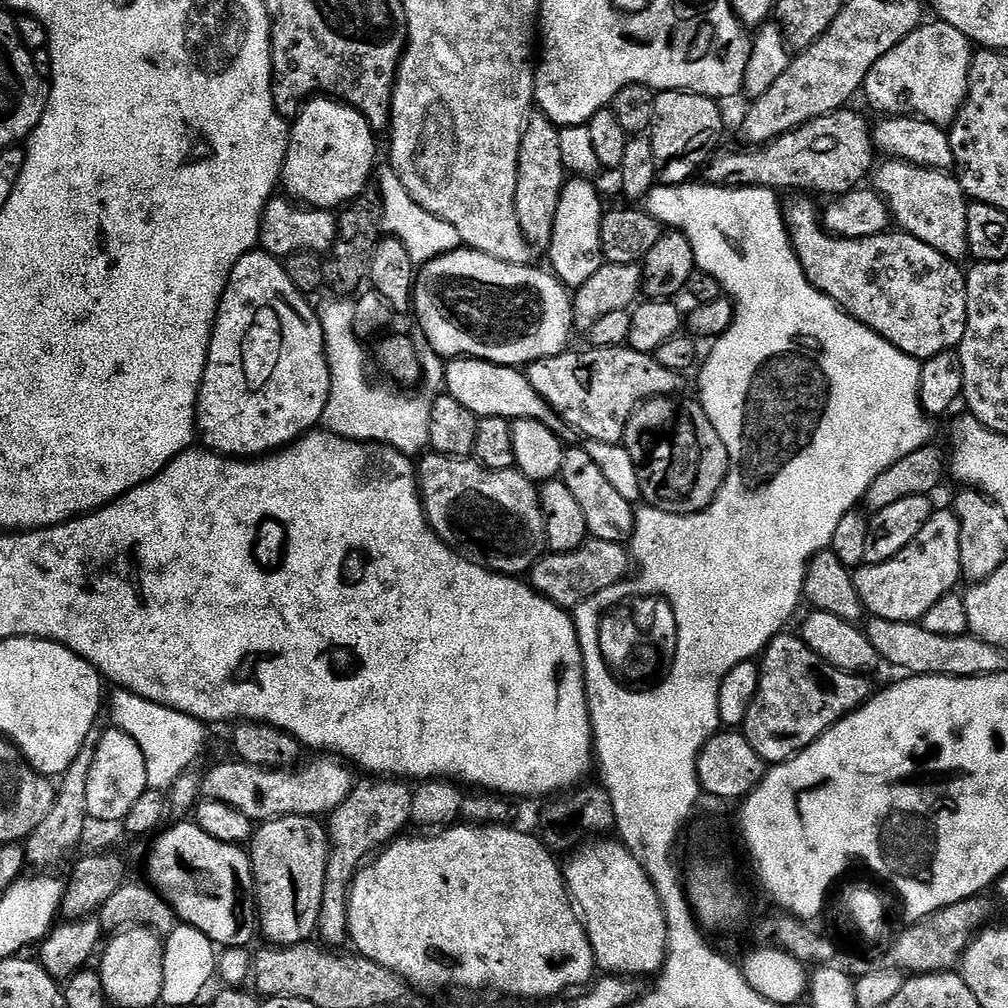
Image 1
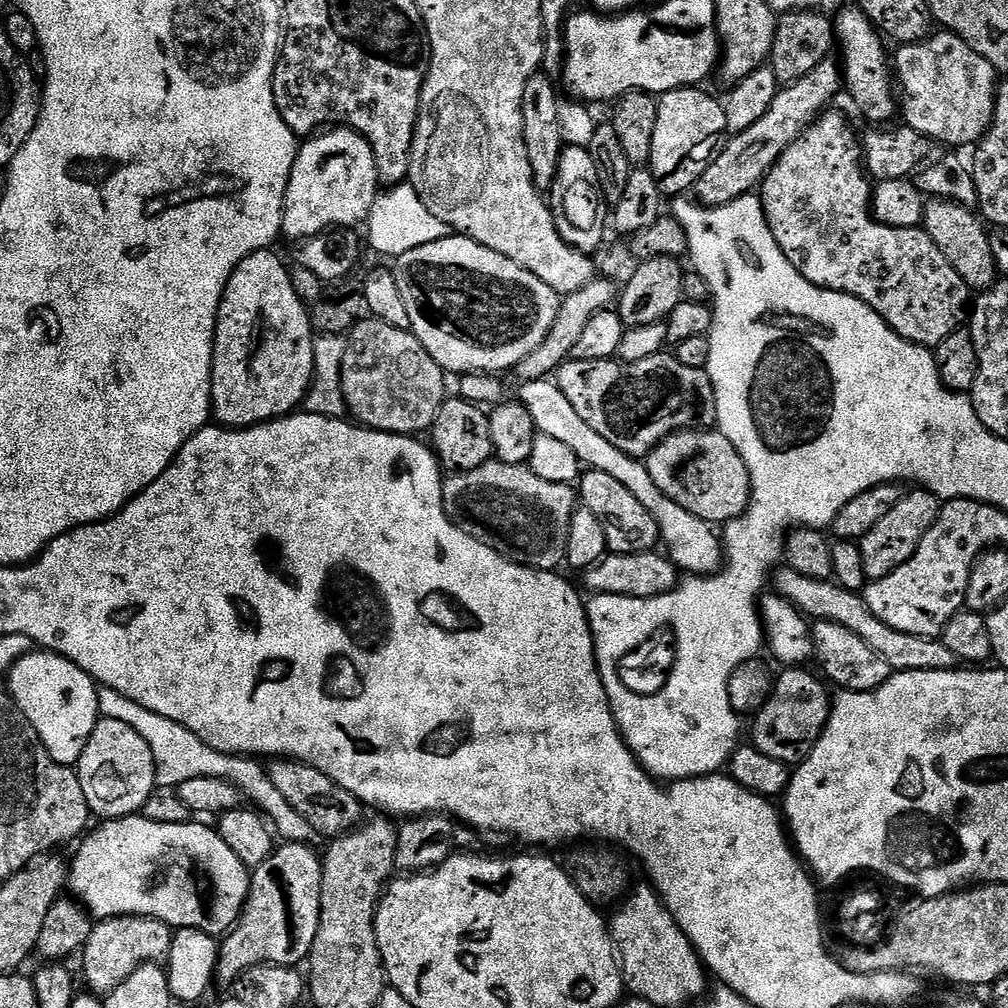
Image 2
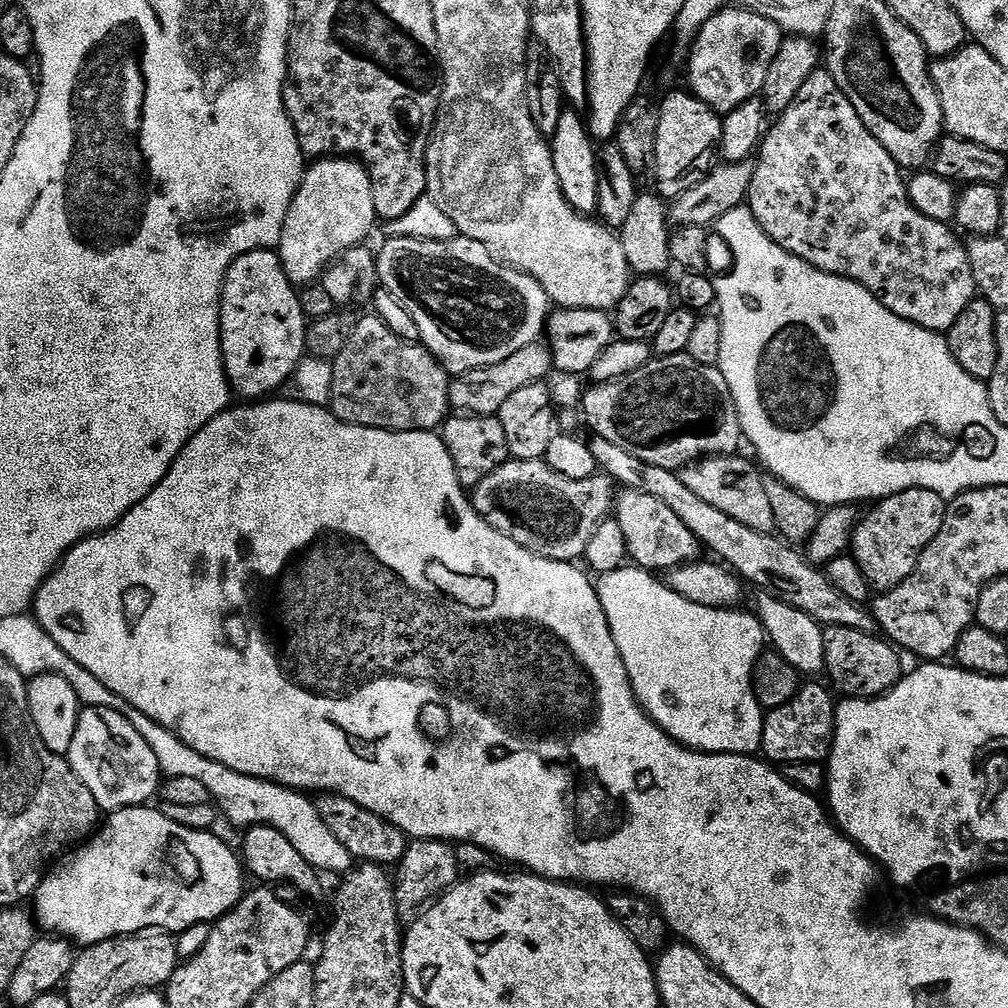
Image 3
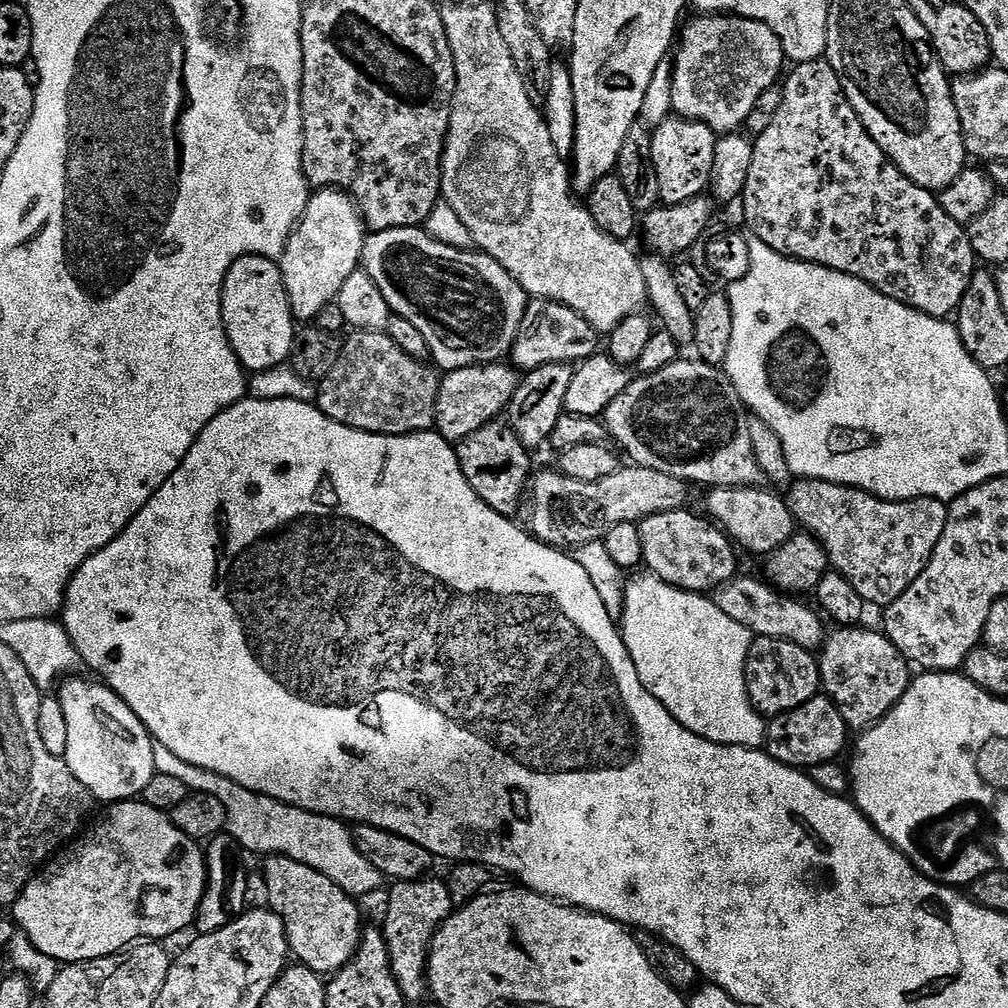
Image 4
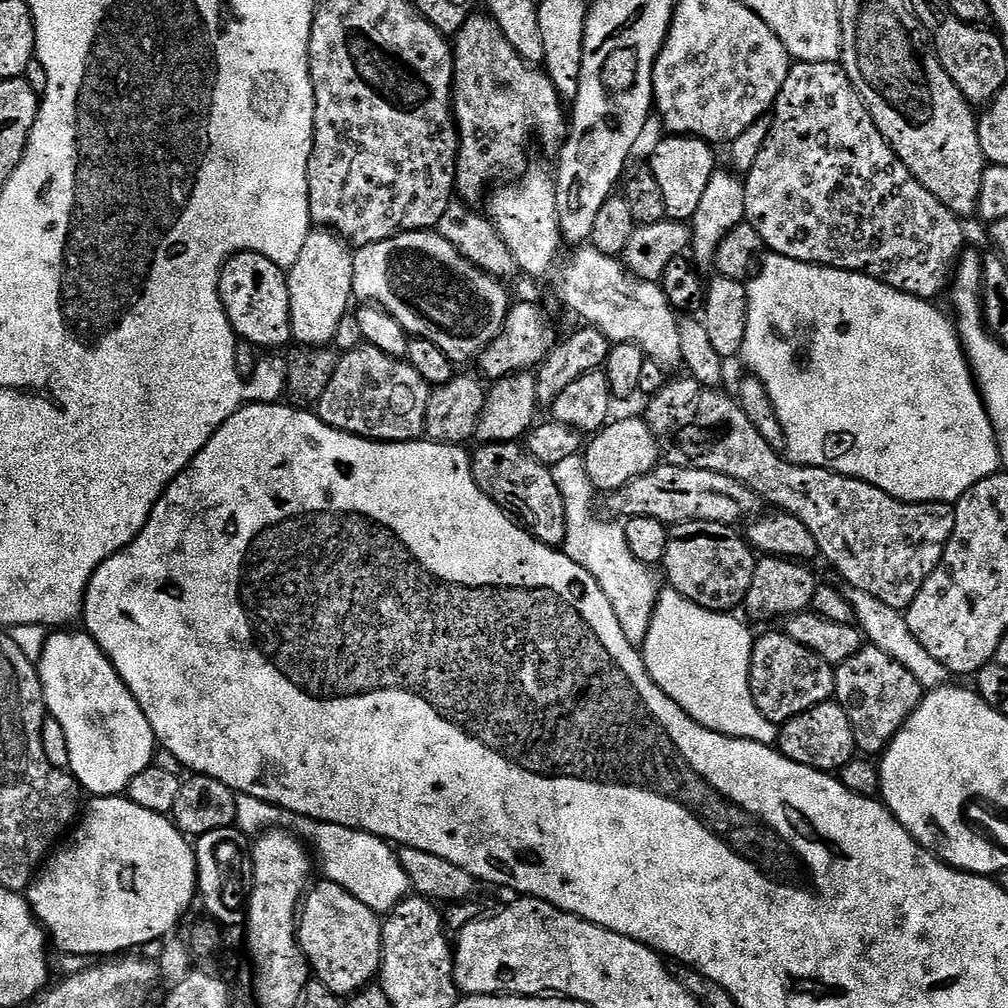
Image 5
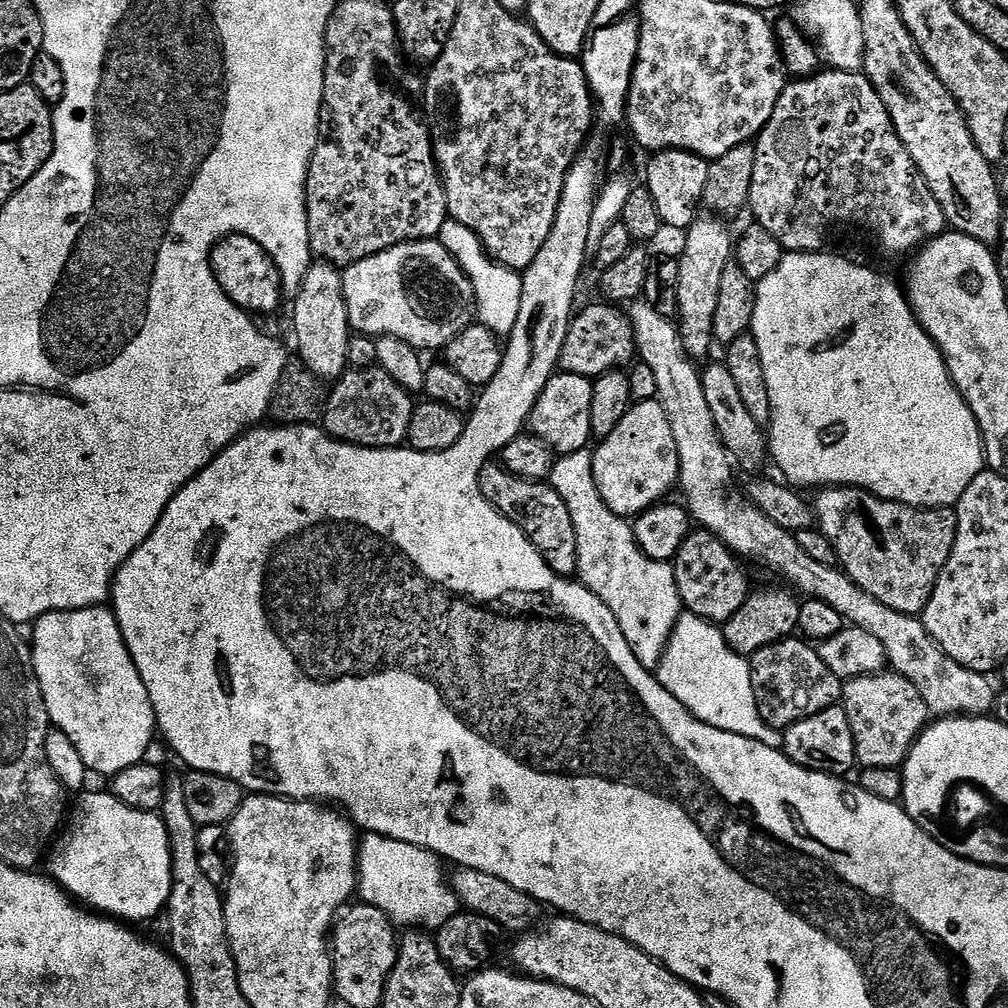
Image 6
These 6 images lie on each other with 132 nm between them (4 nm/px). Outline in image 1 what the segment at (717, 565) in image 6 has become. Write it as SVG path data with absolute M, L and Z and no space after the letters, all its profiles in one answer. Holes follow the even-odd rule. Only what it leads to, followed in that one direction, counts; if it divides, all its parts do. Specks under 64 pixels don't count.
M584 446L565 447L559 479L564 481L566 490L570 490L570 494L574 494L575 500L578 501L582 515L586 518L591 539L623 545L631 541L632 531L636 528L636 508L632 502L618 494L606 475L602 474L602 470L590 458Z

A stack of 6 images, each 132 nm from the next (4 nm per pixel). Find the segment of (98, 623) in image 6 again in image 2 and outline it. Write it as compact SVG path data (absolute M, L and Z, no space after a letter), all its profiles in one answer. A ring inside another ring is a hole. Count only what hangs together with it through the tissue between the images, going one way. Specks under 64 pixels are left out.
M101 718L94 726L94 734L90 734L90 742L86 742L86 750L82 750L80 755L78 775L82 782L82 794L86 794L89 813L96 815L97 812L100 818L119 818L139 813L157 787L156 763L154 754L150 754L150 746L142 742L142 734L130 730L126 722L117 720Z

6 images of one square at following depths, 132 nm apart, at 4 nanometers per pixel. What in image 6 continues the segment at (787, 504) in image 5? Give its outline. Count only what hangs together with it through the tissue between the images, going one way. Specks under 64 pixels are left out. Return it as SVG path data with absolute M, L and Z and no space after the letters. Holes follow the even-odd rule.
M824 486L815 496L815 523L830 538L845 575L890 610L919 617L954 550L958 534L955 507L915 508L847 486Z

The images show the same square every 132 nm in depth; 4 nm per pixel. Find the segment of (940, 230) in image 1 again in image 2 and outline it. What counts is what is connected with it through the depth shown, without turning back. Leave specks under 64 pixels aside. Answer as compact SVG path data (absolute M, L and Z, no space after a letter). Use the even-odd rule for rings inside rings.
M929 199L924 206L922 227L930 234L930 238L934 238L938 250L946 254L950 266L958 270L958 274L966 281L969 289L987 290L997 283L998 273L994 254L990 248L989 229L973 209L964 208L952 200Z

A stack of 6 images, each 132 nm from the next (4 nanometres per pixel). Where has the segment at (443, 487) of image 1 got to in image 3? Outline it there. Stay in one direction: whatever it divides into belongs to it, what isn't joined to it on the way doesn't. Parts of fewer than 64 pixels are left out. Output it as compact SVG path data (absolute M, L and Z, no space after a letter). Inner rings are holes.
M509 459L498 470L489 472L482 482L471 489L470 499L474 510L494 530L506 538L518 542L535 556L551 560L576 562L583 557L594 530L603 520L609 519L614 508L614 481L609 476L597 474L590 478L566 478L549 466L547 460L513 460Z

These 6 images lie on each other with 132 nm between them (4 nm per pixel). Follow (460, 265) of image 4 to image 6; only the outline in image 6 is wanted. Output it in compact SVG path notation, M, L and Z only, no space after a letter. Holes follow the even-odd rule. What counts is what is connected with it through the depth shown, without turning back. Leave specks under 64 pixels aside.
M436 238L431 240L412 240L408 244L399 244L390 250L382 250L370 258L362 258L362 262L351 264L349 268L343 269L342 275L344 278L344 301L348 311L348 322L351 331L356 334L363 334L373 338L393 336L394 338L402 338L402 342L410 342L410 346L414 346L417 350L425 350L424 348L442 350L458 334L462 334L462 330L469 328L476 316L476 295L470 278L461 270L455 258L440 245L439 239Z

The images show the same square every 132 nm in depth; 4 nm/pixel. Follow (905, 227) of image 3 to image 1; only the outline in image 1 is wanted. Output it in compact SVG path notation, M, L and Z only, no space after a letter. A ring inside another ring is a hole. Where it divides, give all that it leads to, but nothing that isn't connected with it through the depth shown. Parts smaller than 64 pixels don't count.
M796 198L786 208L786 227L792 242L792 249L800 259L806 278L822 294L849 312L858 322L872 328L890 346L898 346L902 354L918 361L929 360L943 352L959 349L966 334L968 311L966 310L965 273L960 272L961 265L955 260L947 260L934 246L926 246L918 238L903 230L889 230L880 236L871 236L861 240L843 240L824 230L818 219L818 208L811 204L811 199Z

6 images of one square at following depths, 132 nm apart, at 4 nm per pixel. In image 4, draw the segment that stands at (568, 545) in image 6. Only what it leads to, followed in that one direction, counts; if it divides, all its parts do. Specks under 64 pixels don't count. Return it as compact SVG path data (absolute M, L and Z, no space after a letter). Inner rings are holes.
M490 422L465 440L455 445L456 457L460 463L466 482L478 494L486 506L490 506L498 514L509 518L515 517L515 512L522 508L526 496L526 485L533 475L530 449L520 439L512 427L504 422Z

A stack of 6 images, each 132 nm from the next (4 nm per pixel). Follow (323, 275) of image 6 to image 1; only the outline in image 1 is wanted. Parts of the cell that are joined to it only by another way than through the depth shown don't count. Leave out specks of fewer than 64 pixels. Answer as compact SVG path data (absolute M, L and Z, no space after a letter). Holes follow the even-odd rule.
M312 98L301 107L290 124L288 153L284 159L284 188L293 201L319 210L340 210L352 203L369 187L372 167L376 164L377 137L368 120L357 108L335 98Z

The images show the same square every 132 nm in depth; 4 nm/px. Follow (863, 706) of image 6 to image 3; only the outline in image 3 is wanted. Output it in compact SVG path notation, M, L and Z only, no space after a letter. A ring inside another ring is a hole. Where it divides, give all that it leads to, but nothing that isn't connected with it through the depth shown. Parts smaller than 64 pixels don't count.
M825 627L823 631L826 676L832 679L831 687L837 693L840 691L841 697L867 700L873 696L883 696L900 680L901 653L887 639L849 628Z

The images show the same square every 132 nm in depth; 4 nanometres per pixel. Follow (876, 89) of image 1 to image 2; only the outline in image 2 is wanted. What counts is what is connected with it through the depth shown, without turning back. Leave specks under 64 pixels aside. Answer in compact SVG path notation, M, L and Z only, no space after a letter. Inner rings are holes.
M947 30L938 32L929 35L927 40L920 40L916 44L906 44L895 49L897 52L894 52L894 76L902 93L903 123L918 134L936 142L941 140L944 144L979 145L984 135L988 133L988 129L992 127L994 120L998 73L994 65L985 56L971 48L961 36L956 36Z

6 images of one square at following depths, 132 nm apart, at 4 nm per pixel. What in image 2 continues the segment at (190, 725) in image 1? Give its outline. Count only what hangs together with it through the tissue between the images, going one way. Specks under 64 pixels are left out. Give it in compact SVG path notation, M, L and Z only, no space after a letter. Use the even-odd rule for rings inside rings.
M101 687L99 694L101 717L105 720L126 722L126 726L130 726L130 730L142 734L142 742L146 742L146 746L150 746L150 754L154 754L156 763L156 782L161 789L175 790L178 785L187 782L189 778L229 780L235 788L240 789L247 799L249 796L257 804L253 805L267 817L275 835L281 841L290 844L311 845L312 839L317 839L318 833L310 826L310 822L306 822L306 818L302 818L302 814L298 814L298 810L294 810L294 806L290 806L290 802L286 802L286 798L282 798L281 792L274 787L274 782L270 782L268 769L259 759L251 756L232 756L229 752L214 750L210 746L206 746L206 742L202 742L202 738L198 738L198 734L190 734L190 730L186 730L186 726L178 726L178 722L170 722L170 718L162 718L158 714L138 706L138 702L130 702L130 698L118 694L118 690Z

